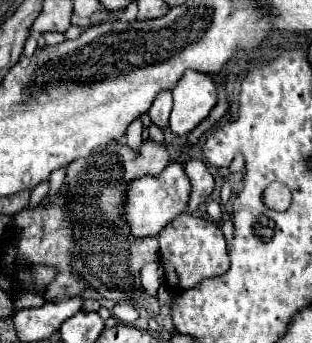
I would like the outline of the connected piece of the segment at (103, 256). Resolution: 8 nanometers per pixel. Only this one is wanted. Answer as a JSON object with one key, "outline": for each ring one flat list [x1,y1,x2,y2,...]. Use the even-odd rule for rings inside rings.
{"outline":[[146,140,138,152,130,150,126,144,104,146,104,150,94,150,88,158,78,158,66,168,62,192,68,210,66,220,72,224,76,240,72,268,106,300,132,302,144,292,138,272,146,262,158,260,158,240,154,236,136,238,130,234,130,226,124,220,124,198,132,180,158,176,168,162,170,156,166,146]]}

